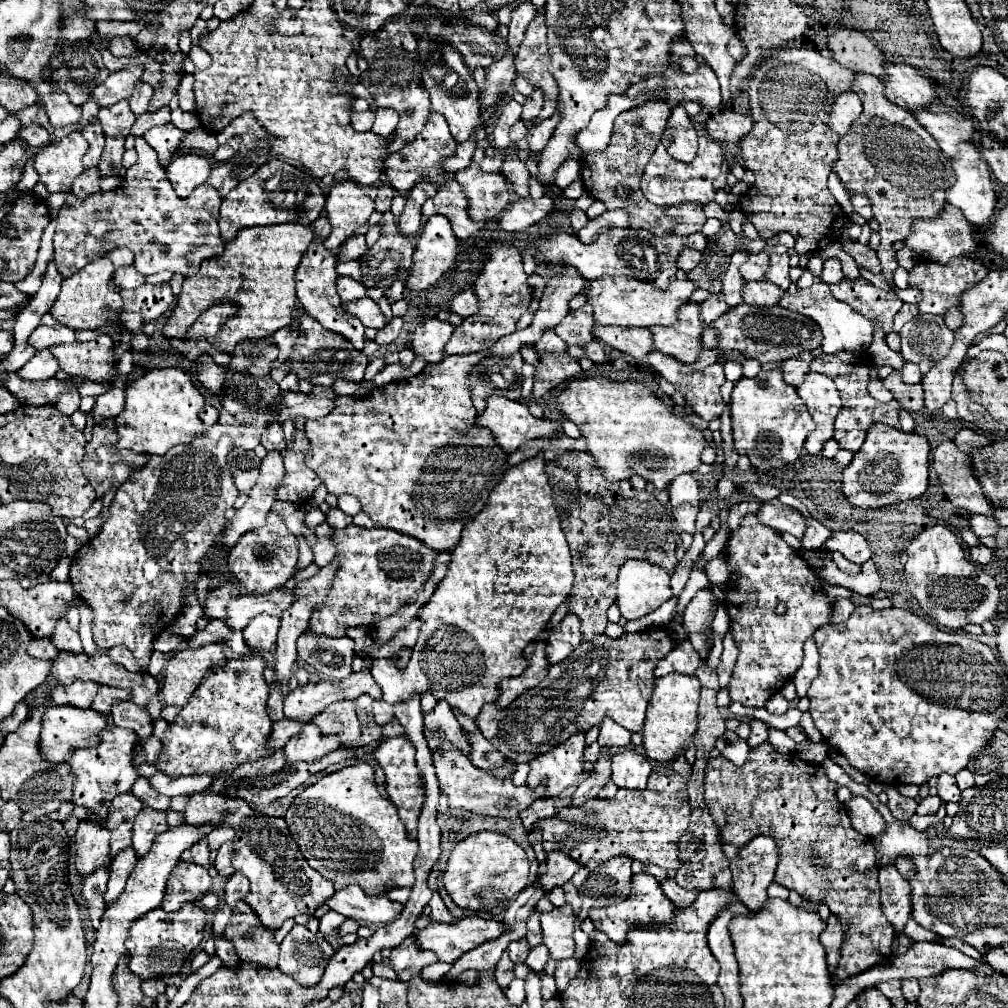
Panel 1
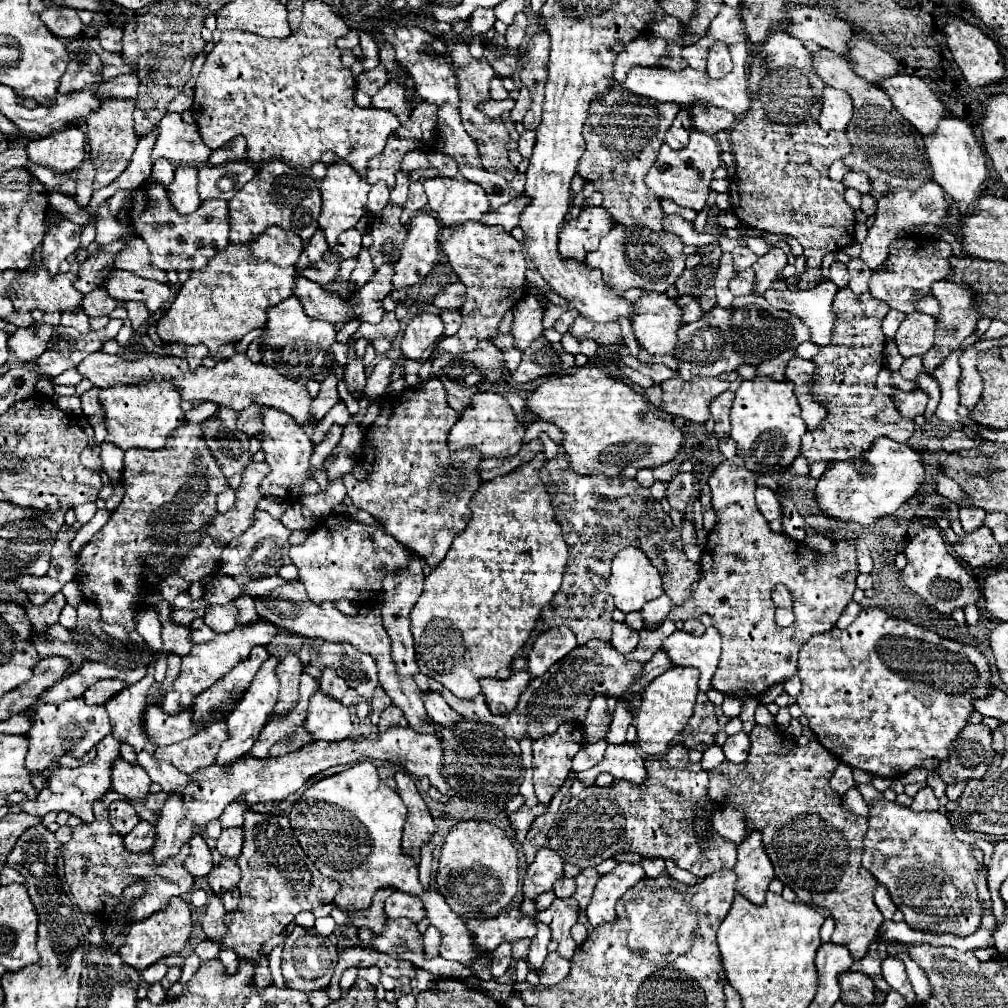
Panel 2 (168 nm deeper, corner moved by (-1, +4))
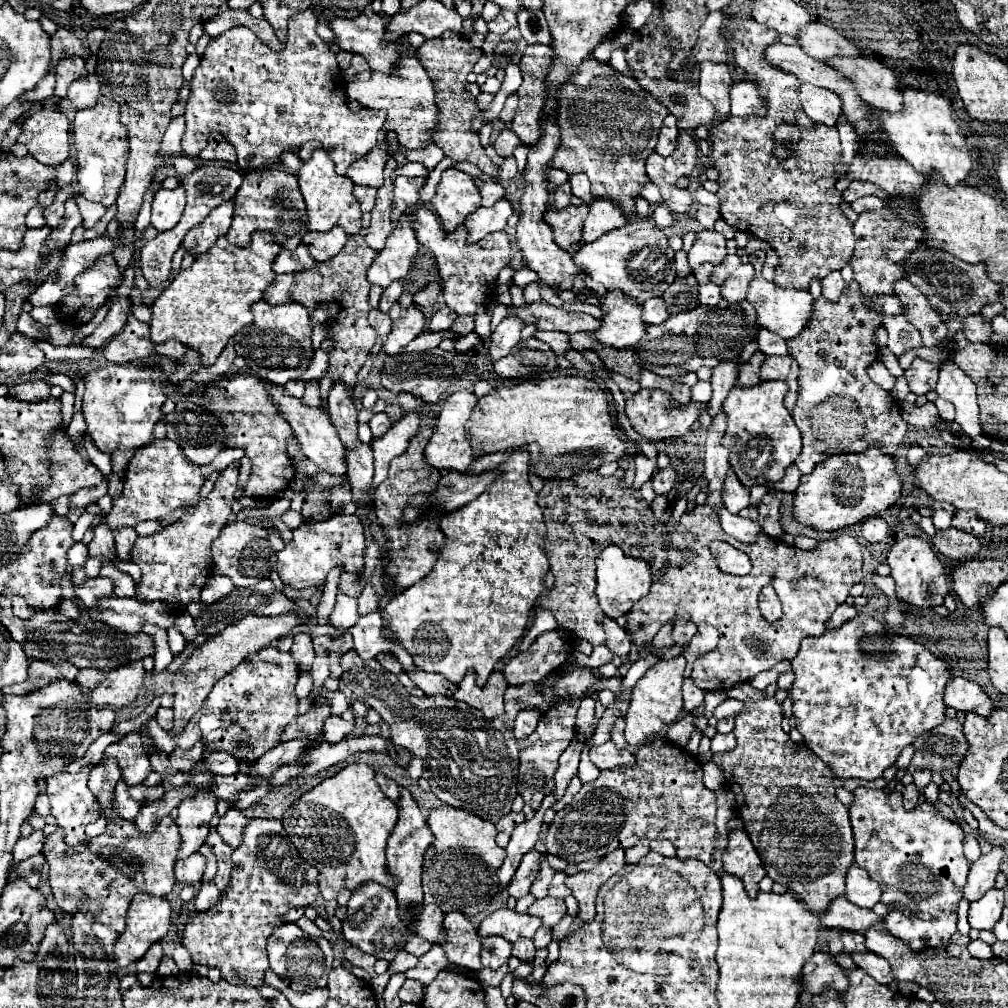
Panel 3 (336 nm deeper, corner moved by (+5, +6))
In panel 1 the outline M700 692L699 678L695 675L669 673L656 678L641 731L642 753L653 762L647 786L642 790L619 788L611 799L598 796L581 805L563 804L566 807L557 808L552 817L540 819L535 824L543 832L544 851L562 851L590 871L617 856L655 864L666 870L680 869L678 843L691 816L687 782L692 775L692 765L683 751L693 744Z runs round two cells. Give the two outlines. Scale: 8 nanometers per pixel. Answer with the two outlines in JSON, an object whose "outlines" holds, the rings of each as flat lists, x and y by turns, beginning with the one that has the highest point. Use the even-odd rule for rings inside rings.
{"outlines":[[[669,673,656,678,655,688,647,704,645,722,642,727,642,753,652,762,669,762,686,746,693,744,697,730,698,705,701,685,695,675]],[[682,751,669,762,654,762,648,784,642,790,619,788,611,799,598,796,581,805,563,804,566,807,557,808,552,817,535,824,543,832,544,851,562,851,590,871,617,856,679,870,682,863,678,843,691,816,687,791,691,775,692,765]]]}

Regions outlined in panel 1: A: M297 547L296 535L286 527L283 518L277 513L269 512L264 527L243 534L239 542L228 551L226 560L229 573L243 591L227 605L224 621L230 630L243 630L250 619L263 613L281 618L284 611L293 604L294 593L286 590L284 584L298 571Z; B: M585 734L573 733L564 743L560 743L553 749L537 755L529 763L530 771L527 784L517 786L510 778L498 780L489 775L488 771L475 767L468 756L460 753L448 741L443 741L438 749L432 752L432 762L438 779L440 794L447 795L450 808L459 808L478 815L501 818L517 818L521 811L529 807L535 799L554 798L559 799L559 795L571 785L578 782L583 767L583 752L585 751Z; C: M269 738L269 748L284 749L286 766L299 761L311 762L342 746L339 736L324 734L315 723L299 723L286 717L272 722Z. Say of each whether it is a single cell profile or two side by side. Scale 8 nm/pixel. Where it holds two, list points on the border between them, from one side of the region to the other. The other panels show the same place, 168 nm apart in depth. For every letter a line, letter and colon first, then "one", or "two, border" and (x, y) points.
A: two, border (283, 588), (267, 592), (243, 592)
B: two, border (526, 784), (530, 789), (542, 785), (545, 788), (542, 792), (543, 796)
C: two, border (304, 724), (287, 741), (284, 748)

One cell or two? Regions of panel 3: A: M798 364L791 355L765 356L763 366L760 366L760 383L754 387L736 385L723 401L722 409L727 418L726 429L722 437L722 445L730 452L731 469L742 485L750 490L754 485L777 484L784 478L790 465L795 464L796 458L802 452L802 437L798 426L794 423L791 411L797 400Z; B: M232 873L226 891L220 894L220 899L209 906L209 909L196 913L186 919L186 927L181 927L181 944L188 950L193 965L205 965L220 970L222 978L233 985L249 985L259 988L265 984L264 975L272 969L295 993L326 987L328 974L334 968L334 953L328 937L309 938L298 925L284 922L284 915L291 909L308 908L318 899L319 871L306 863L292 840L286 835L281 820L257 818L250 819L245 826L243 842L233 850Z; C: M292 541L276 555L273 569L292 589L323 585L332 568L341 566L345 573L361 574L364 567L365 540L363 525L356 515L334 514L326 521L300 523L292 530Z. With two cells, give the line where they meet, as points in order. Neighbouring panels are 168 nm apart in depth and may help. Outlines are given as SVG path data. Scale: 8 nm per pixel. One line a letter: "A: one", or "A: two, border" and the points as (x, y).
A: two, border (760, 382), (783, 380), (787, 384), (783, 404), (790, 411)
B: two, border (285, 922), (267, 938), (266, 952), (269, 968)
C: one

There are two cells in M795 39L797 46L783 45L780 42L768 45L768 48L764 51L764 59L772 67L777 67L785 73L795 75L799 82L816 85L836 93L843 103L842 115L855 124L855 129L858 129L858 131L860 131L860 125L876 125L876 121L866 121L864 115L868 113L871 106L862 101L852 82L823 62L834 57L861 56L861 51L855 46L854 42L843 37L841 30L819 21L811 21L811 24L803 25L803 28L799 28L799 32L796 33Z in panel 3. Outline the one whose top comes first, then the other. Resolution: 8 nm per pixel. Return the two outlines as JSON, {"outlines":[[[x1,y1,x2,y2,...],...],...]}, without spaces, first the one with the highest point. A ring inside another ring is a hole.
{"outlines":[[[819,21,803,25,796,33,795,39,797,47,819,61,831,60,834,57,861,56,861,51,854,42,843,37,841,30]],[[780,42,772,43,772,45,768,45,768,48,764,51,764,59,766,59,772,67,777,67,777,69,781,69,781,71,785,73,795,75,799,82,816,85,817,87,836,93,843,103,842,115,848,118,848,121,855,124,855,129,858,129,858,131,860,131,860,125,876,125,876,121,866,121,864,115,868,113,871,106,865,101,862,101,852,82,841,76,841,73,836,71,836,69,832,69,829,65,824,64,823,61,814,59,814,57,810,57,810,55,804,53,804,50,800,49,800,47,783,45]]]}

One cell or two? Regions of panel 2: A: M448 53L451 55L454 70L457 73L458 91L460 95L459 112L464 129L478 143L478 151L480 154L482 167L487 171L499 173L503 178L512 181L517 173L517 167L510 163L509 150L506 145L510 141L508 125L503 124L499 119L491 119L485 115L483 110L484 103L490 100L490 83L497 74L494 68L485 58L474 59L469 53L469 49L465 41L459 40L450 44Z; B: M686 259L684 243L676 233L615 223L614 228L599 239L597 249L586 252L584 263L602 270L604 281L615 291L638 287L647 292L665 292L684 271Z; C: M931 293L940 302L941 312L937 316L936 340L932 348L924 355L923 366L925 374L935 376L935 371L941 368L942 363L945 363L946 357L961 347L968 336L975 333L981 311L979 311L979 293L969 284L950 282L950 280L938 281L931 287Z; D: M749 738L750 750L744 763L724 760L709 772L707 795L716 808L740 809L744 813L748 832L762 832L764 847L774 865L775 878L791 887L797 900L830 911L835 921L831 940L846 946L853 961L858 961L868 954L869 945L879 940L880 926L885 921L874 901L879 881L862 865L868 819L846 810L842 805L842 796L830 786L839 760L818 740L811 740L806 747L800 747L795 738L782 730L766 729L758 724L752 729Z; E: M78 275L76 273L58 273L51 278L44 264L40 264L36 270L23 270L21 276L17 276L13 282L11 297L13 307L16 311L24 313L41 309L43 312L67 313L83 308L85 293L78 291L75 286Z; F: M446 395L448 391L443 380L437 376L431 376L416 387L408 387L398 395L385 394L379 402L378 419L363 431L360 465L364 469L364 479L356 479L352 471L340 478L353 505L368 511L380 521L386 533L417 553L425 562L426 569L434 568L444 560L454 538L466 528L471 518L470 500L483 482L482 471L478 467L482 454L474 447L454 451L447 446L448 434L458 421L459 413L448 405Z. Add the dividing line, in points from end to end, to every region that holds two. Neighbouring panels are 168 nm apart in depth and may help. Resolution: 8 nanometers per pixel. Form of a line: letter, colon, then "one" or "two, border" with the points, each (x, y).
A: one
B: one
C: one
D: one
E: one
F: one

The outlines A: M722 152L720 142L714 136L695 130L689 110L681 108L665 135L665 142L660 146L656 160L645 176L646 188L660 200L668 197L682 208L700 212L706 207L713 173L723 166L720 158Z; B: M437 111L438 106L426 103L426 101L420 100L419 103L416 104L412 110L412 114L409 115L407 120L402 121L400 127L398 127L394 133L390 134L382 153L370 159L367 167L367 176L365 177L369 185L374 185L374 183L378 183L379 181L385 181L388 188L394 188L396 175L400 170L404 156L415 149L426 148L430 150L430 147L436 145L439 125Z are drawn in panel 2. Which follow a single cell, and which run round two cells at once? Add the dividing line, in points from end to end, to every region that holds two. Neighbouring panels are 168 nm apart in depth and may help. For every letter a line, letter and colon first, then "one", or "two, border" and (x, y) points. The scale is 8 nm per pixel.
A: two, border (693, 128), (688, 141), (677, 150), (664, 142)
B: one

